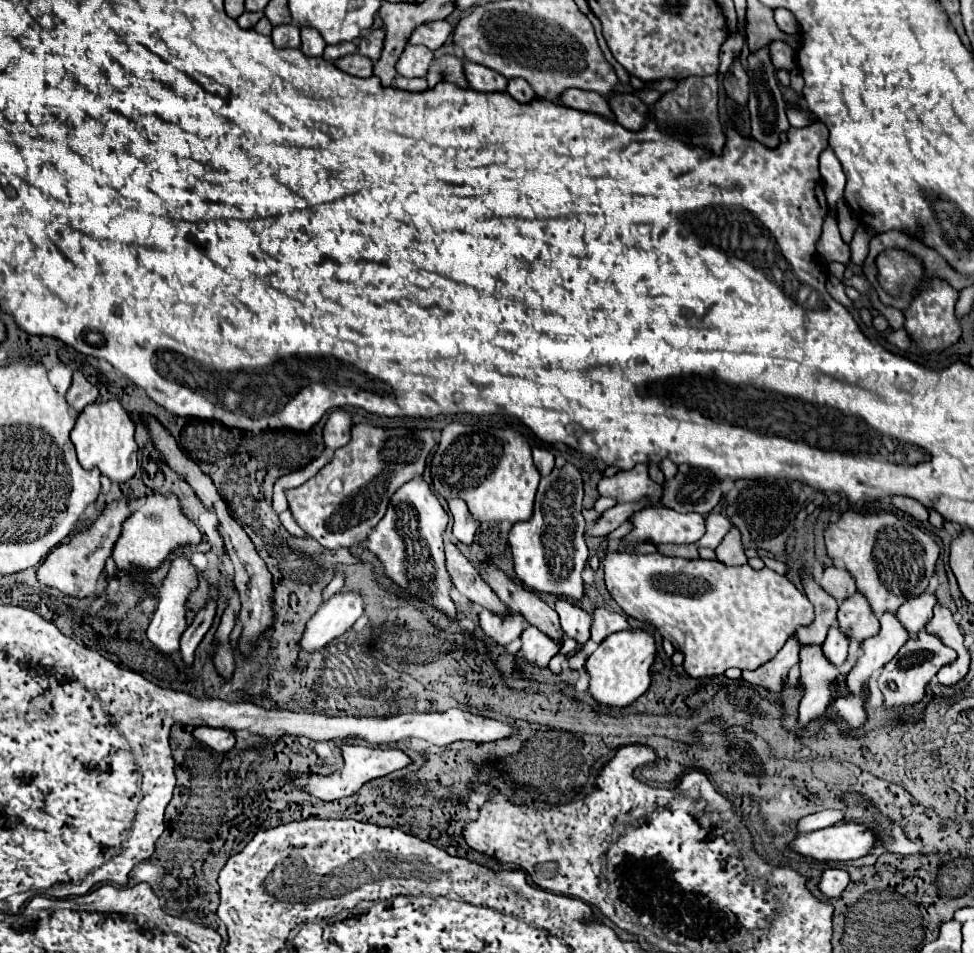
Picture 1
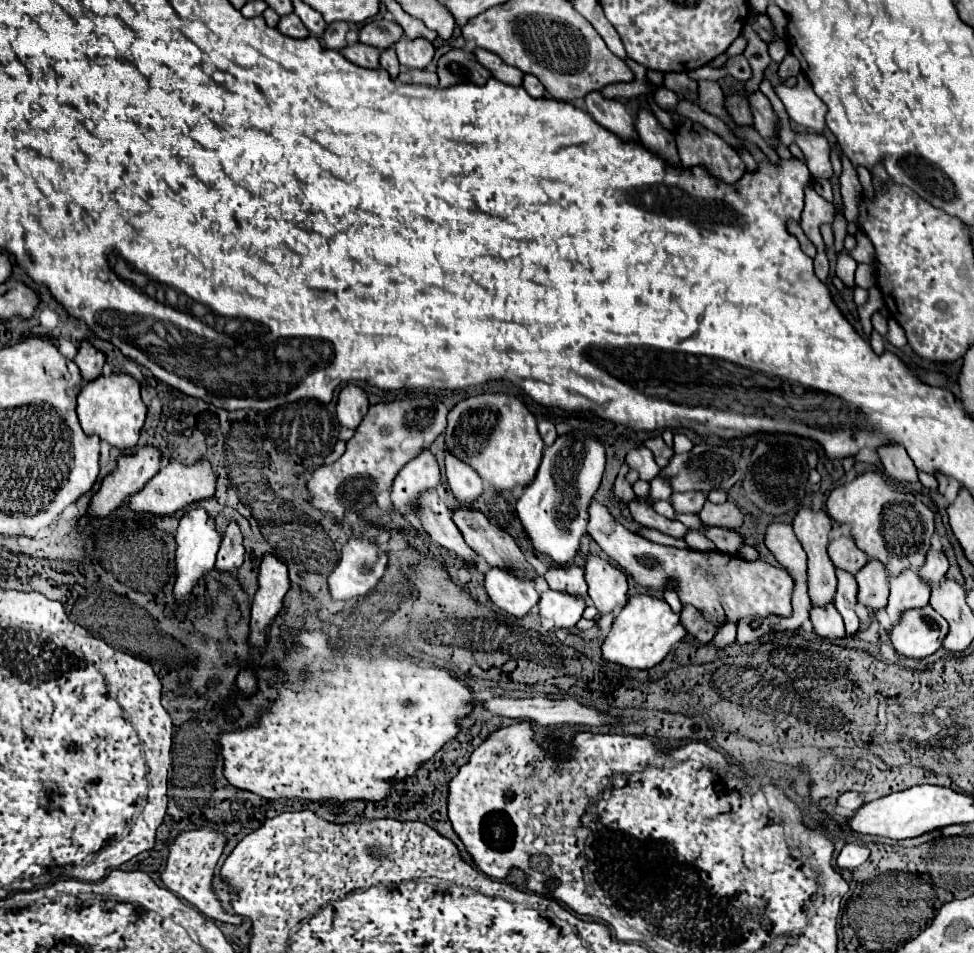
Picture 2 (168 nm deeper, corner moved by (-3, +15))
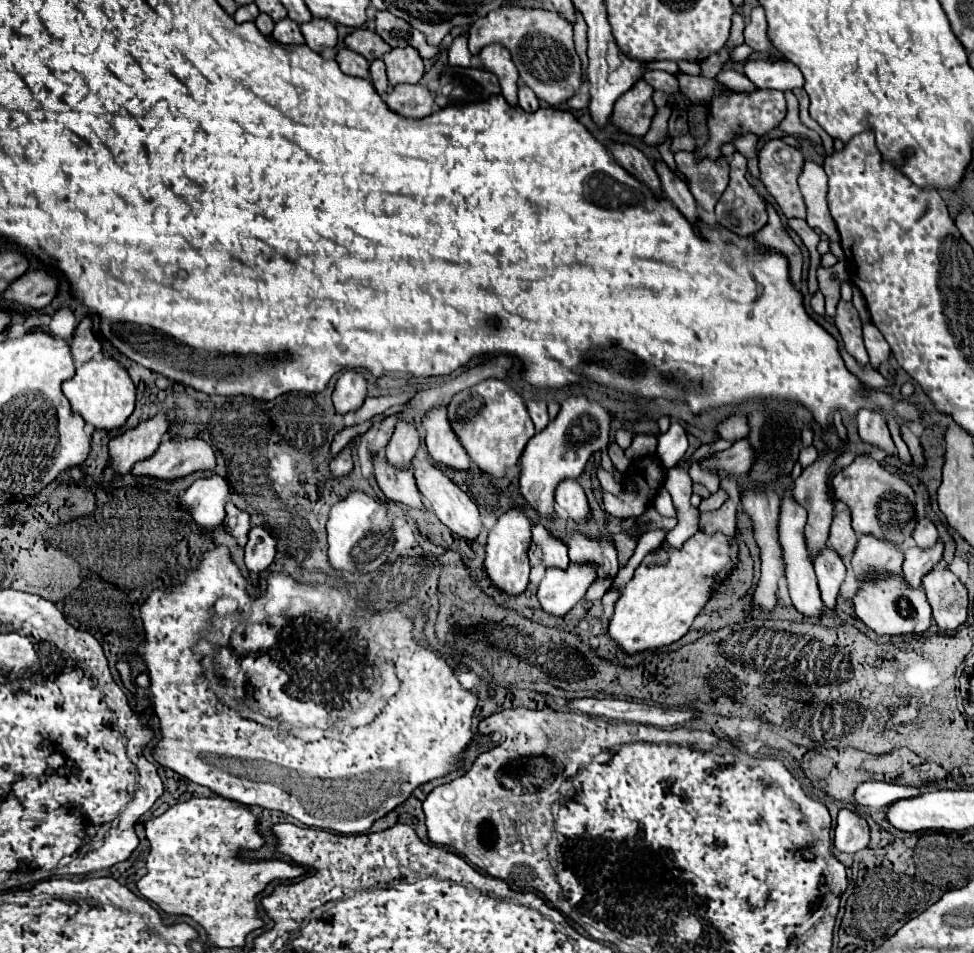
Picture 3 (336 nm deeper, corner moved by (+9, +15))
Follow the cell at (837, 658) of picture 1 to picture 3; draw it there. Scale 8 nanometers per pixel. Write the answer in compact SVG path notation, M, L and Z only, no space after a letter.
M826 546L816 556L814 568L816 568L816 576L818 576L818 586L820 586L820 592L822 592L822 600L824 600L824 604L828 608L834 608L840 584L844 582L844 576L846 576L846 566L844 566L842 558L834 550L830 550L830 546Z

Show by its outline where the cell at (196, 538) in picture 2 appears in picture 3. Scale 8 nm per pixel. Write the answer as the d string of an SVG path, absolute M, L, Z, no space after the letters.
M214 474L208 478L198 478L180 498L180 504L192 512L198 526L202 526L204 530L214 530L218 524L222 524L226 516L224 502L228 494L228 480L224 476Z

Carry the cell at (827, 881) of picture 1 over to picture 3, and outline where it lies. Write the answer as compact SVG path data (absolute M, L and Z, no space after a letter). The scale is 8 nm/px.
M842 808L838 812L838 824L836 824L836 838L834 846L840 852L854 854L862 848L866 848L870 842L870 826L866 818L862 818L852 808Z

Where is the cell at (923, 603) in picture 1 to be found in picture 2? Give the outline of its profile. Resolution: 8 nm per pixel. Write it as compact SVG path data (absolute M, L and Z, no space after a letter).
M930 550L928 558L926 558L926 564L918 570L918 576L922 580L926 580L926 584L930 584L934 588L944 580L946 570L948 570L948 558L942 552Z

